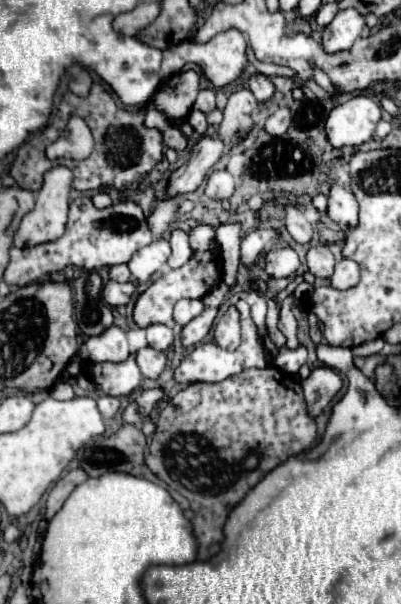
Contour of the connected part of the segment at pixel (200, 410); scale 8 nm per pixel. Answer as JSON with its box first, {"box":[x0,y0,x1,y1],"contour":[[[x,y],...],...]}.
{"box":[145,367,317,561],"contour":[[[277,367],[243,369],[221,383],[189,385],[161,413],[155,455],[145,457],[147,467],[191,501],[199,561],[207,561],[209,547],[223,541],[227,515],[247,491],[289,457],[309,451],[317,439],[315,419],[307,415],[301,383]]]}

